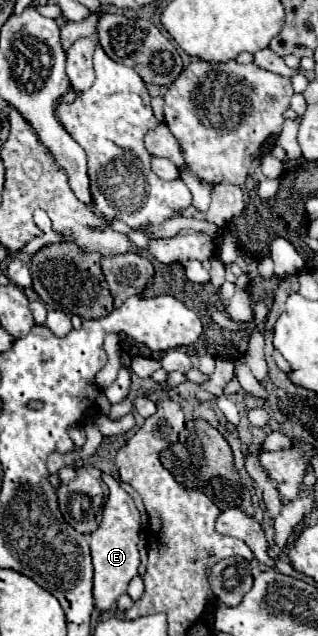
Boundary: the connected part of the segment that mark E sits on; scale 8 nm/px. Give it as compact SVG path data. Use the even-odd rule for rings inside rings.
M102 473L102 481L108 485L110 495L102 511L100 527L90 535L90 549L92 549L92 563L94 563L94 601L100 609L110 609L116 599L126 593L130 579L138 573L140 555L138 555L138 533L140 533L140 513L134 505L134 499L120 489L118 481Z

